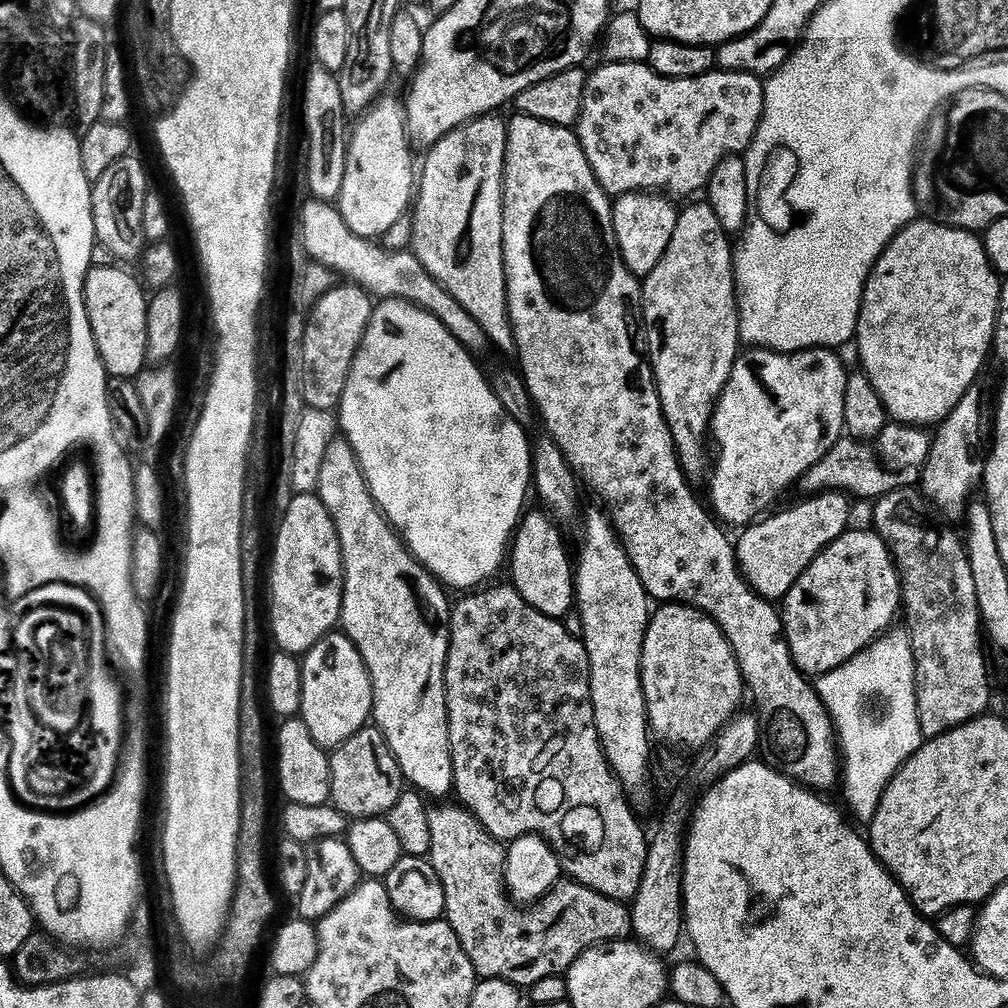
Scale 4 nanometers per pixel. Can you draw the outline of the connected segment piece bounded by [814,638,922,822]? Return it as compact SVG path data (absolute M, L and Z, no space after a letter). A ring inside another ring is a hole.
M884 639L873 640L868 647L861 648L844 664L823 673L814 684L832 716L834 731L842 749L842 788L844 784L844 792L848 795L848 804L852 807L853 814L864 822L872 820L884 787L893 773L920 749L922 743L920 723L916 717L916 659L911 650L900 652L894 641Z

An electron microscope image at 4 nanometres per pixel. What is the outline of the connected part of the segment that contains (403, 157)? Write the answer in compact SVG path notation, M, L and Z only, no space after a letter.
M387 98L368 109L359 117L356 129L351 129L346 158L346 178L342 178L342 190L338 197L338 209L346 226L364 240L382 238L396 222L403 219L414 200L414 172L412 156L408 153L410 141L406 129L405 111Z

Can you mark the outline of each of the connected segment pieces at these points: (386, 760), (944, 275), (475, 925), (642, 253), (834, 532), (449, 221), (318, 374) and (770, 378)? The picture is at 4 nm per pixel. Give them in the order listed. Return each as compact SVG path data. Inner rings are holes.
M365 726L358 734L351 736L331 753L328 765L332 783L330 804L341 815L353 821L387 817L401 794L402 784L398 779L396 761L392 759L392 752L379 728Z
M920 218L909 224L907 228L901 228L872 267L868 281L864 283L864 300L860 303L860 320L856 324L854 337L854 348L860 351L860 364L864 367L861 368L863 375L868 377L878 398L884 403L889 417L895 423L909 426L939 425L941 420L946 419L952 413L954 406L958 406L958 402L965 396L969 388L977 383L976 375L979 374L988 352L990 356L990 349L993 347L996 334L996 317L1000 314L1002 281L1000 281L1001 277L996 269L988 261L988 256L984 253L983 239L979 235L965 232L963 228L954 228L947 224L933 222L931 219L928 220Z
M453 804L427 809L432 847L430 863L442 882L446 922L454 930L466 958L470 958L477 977L509 980L517 988L528 990L544 978L567 973L587 948L625 939L632 932L632 913L627 903L606 898L575 882L557 882L534 904L520 907L512 903L504 882L506 852L501 841L494 839L467 808Z
M648 190L626 192L623 196L615 197L612 206L612 221L616 245L620 247L620 256L624 259L624 265L638 278L652 273L654 266L666 252L666 246L670 244L678 215L678 208L675 208L671 202L673 203L667 195L653 194Z
M839 492L816 494L804 498L797 508L788 508L769 520L761 519L745 527L740 541L735 541L734 553L739 573L749 587L769 602L781 601L809 562L827 544L833 544L843 532L849 531L848 503L849 497Z
M489 114L478 116L475 120L469 120L461 128L455 128L450 134L446 134L437 144L433 144L427 149L424 160L424 173L418 176L418 195L414 200L414 211L411 213L412 241L411 251L416 253L416 257L426 266L426 270L432 275L440 285L459 302L465 310L486 330L489 341L500 348L511 349L514 341L512 338L512 326L508 323L508 309L506 307L506 289L504 286L504 243L502 242L502 218L504 217L504 155L508 145L508 124L499 120L499 115Z
M351 282L341 285L341 288L331 287L312 304L312 313L308 312L306 316L305 341L302 342L304 403L314 410L330 413L339 409L352 363L360 349L374 307L373 297L363 288Z
M805 348L798 352L748 350L745 356L744 353L737 355L728 385L716 401L710 425L711 435L716 435L716 444L720 447L720 461L712 476L711 507L714 512L716 507L715 515L725 525L751 525L776 492L791 480L792 483L799 481L810 466L814 466L814 462L825 456L845 435L844 403L850 372L836 356L839 355L830 348Z

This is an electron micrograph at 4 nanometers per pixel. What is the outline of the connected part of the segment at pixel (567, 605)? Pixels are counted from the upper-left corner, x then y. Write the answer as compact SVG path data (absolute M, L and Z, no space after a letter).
M543 511L531 512L521 519L510 544L510 584L534 610L560 620L574 608L574 564L568 561L557 525Z

